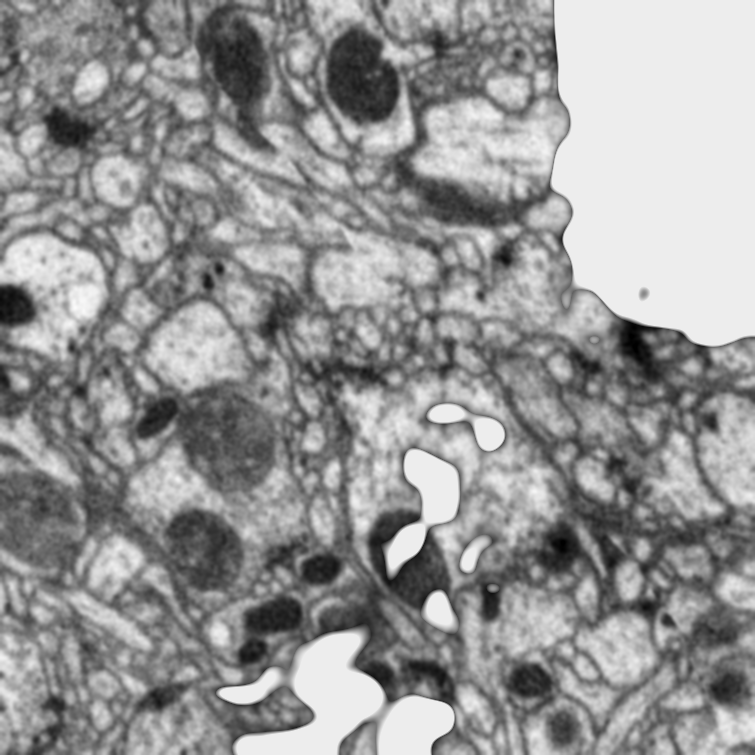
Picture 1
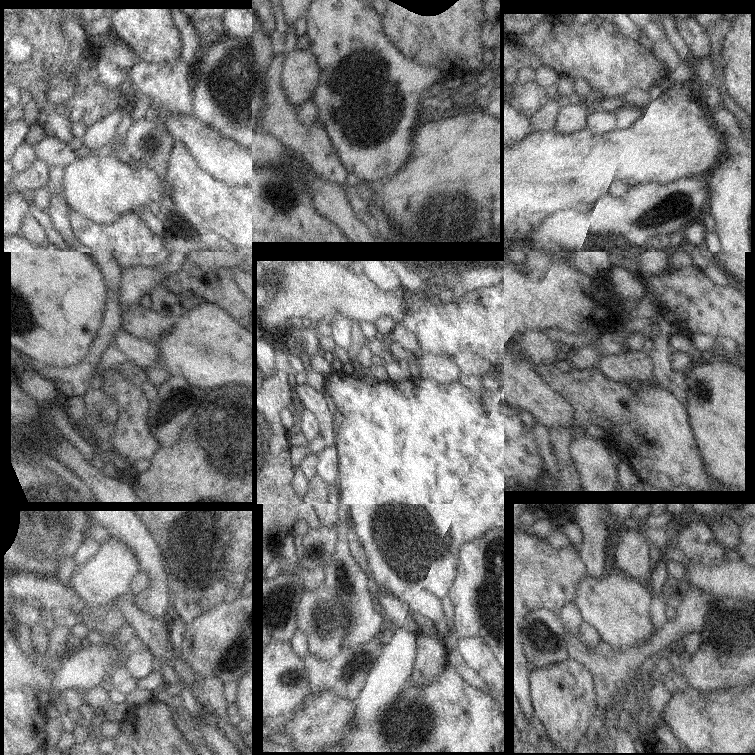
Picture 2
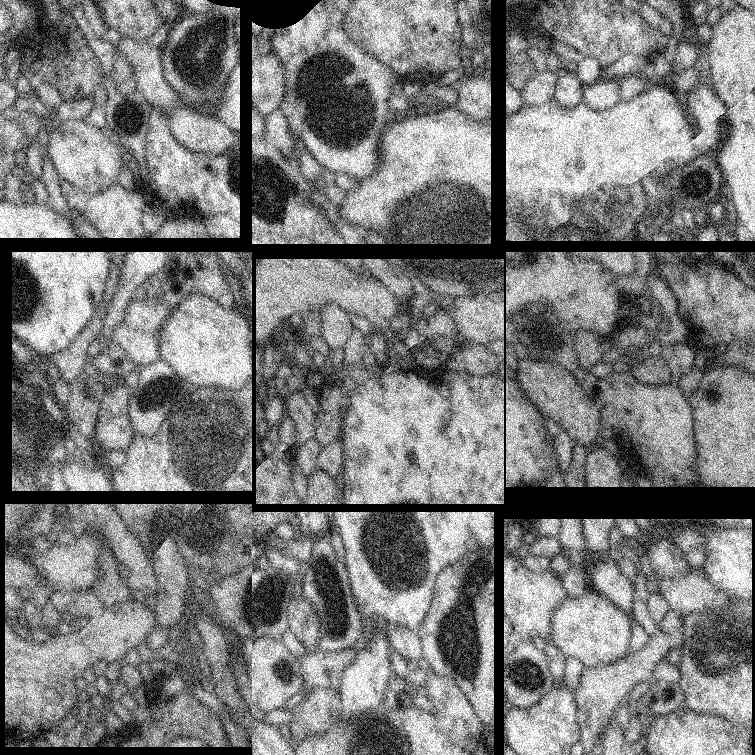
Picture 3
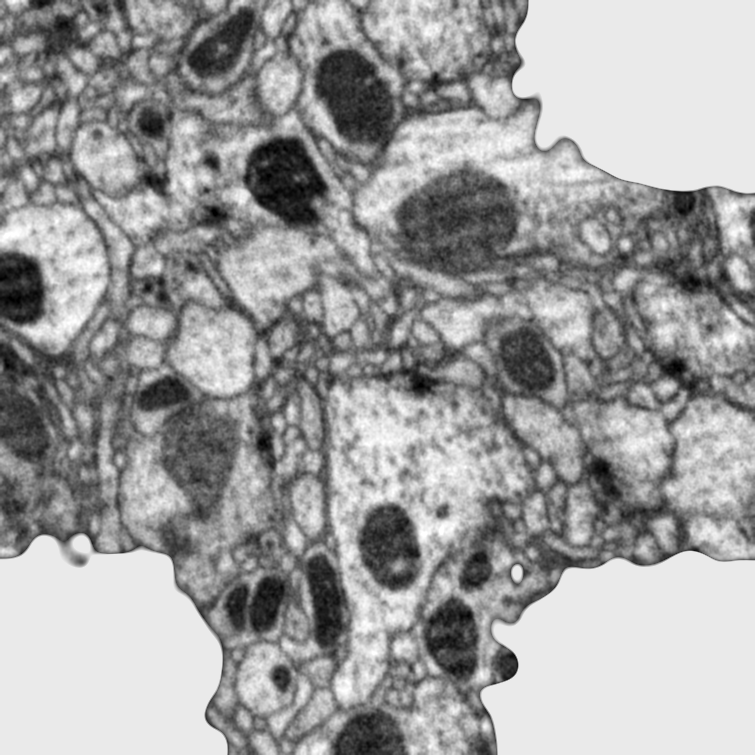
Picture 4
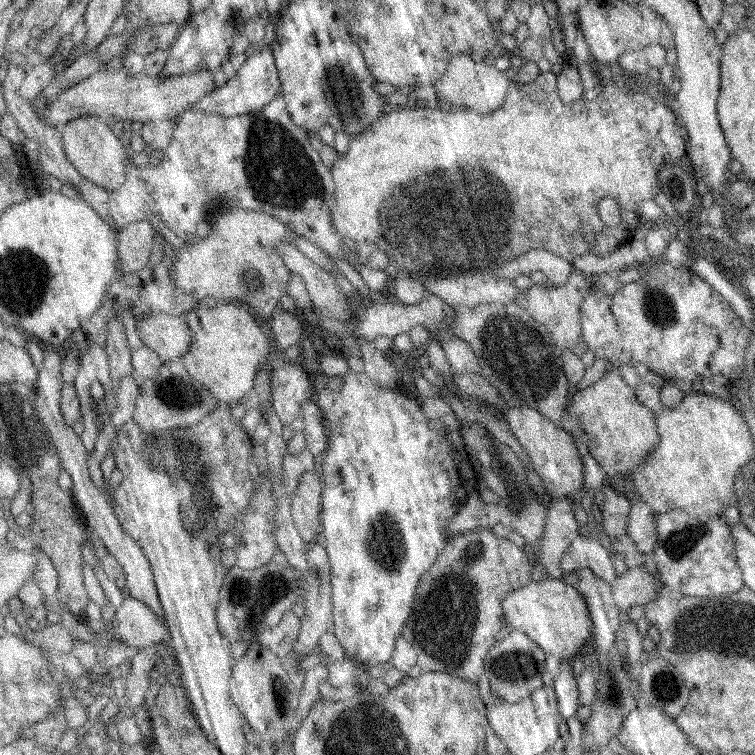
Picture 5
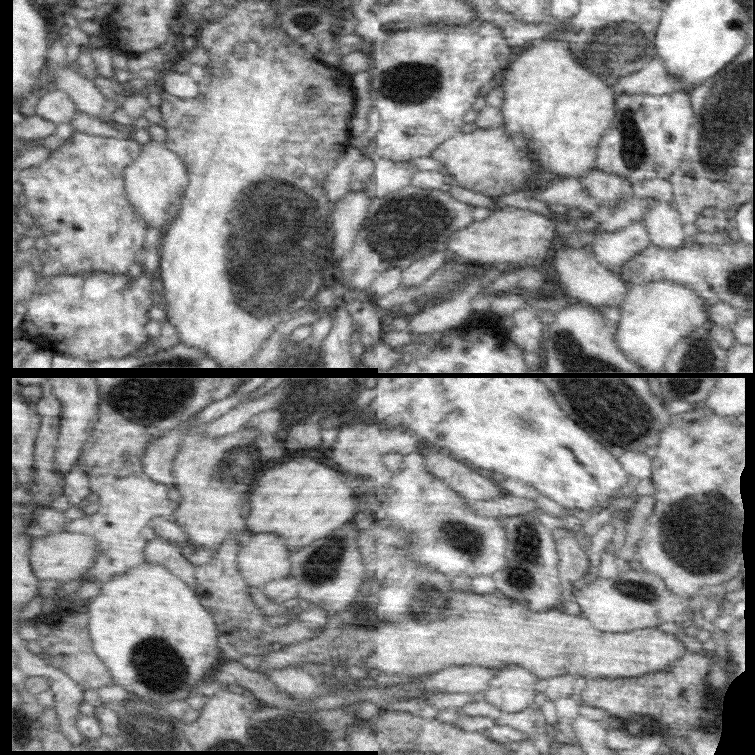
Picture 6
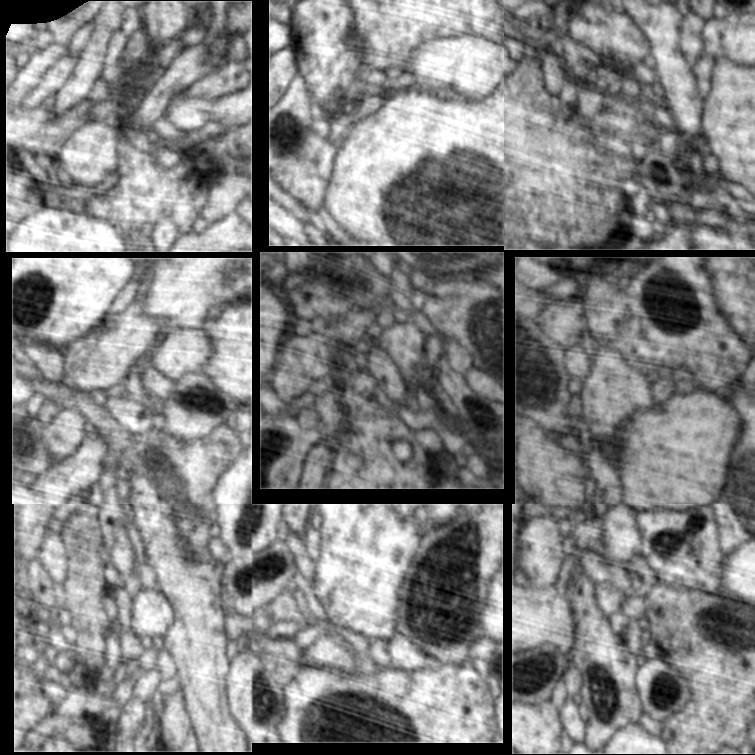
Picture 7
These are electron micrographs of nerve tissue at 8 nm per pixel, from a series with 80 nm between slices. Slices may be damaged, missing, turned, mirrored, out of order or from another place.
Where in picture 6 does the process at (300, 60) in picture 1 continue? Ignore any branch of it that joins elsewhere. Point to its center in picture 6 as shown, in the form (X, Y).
(80, 392)

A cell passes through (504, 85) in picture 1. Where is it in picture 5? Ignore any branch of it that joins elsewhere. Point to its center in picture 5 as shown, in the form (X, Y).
(465, 83)

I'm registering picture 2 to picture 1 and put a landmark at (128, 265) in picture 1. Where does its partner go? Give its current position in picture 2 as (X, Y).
(120, 273)

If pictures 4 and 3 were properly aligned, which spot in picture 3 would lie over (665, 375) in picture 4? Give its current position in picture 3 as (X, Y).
(679, 348)

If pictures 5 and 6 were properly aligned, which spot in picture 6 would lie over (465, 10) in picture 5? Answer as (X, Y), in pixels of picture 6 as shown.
(85, 153)

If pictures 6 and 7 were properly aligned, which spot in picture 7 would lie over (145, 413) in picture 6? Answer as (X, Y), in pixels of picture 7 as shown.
(280, 155)

